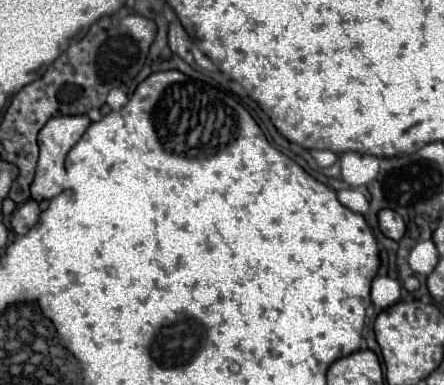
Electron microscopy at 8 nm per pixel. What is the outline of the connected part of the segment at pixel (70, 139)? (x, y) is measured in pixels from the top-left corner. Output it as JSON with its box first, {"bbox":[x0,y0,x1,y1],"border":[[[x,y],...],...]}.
{"bbox":[30,115,90,203],"border":[[[74,115],[74,117],[56,117],[50,119],[42,131],[38,133],[38,145],[40,145],[40,157],[36,164],[36,175],[30,187],[30,195],[36,203],[44,199],[52,199],[60,195],[66,189],[66,171],[64,171],[64,159],[68,151],[76,145],[76,141],[84,135],[86,127],[90,125],[90,119],[86,115]]]}

